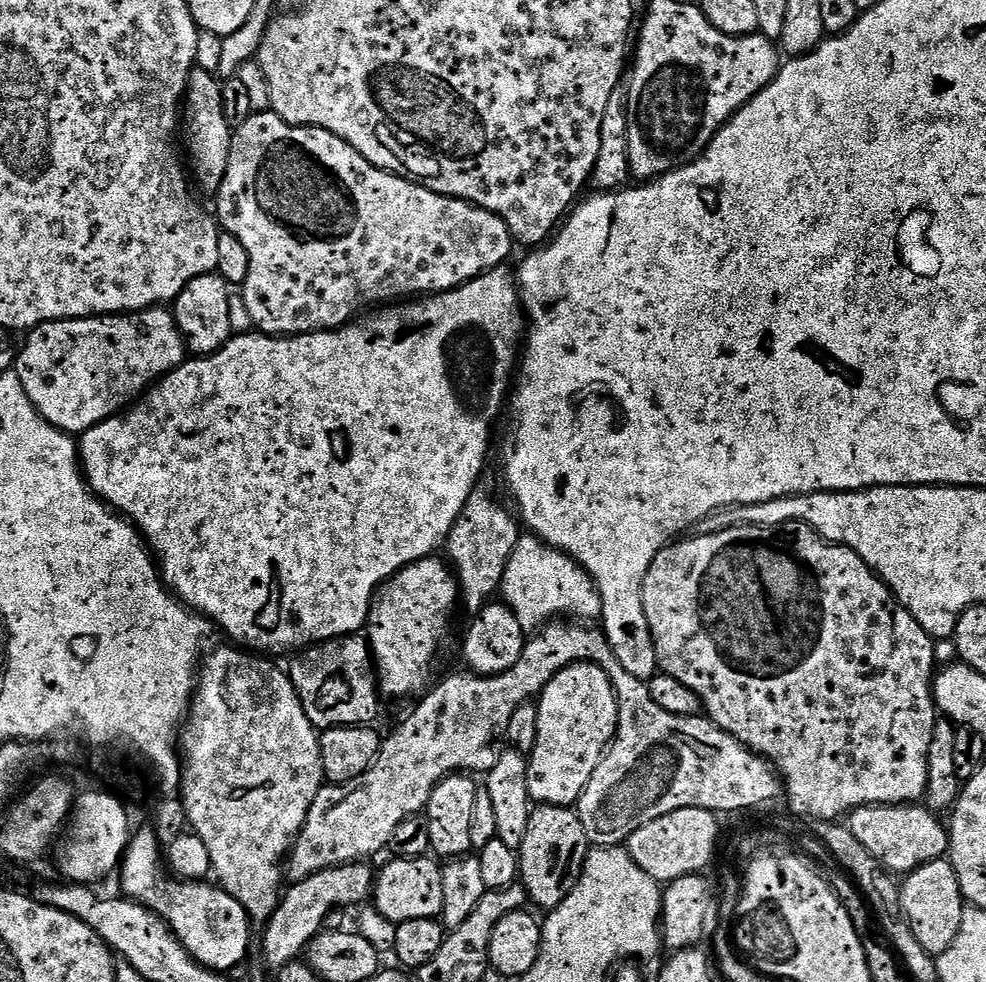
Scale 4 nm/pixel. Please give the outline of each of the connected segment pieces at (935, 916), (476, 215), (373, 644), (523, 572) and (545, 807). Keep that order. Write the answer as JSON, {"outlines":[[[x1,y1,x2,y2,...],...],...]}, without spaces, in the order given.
{"outlines":[[[951,859,930,861,907,873,902,880,900,901,910,930,914,930,914,938,918,938,926,954,938,958,946,950,950,950,950,942,958,938,962,914,966,907,964,895,958,886,958,874,954,874]],[[271,110,251,115,244,125,235,129,224,181,220,183,220,191,215,193,214,200,214,212,218,217,219,227,234,234,234,238,238,238,242,246,246,246,246,254,250,254,250,274,242,286,246,310,250,310,253,325,261,333,273,338,294,336,301,332,335,330,344,327,357,314,373,306,396,302,401,298,416,298,421,294,449,292,450,289,459,288,468,280,481,276,483,272,501,267,505,263,504,259,511,254,512,248,514,249,512,235,501,216,495,216,493,212,487,212,485,208,480,208,476,204,467,204,464,200,455,200,453,196,432,192,423,184,403,175,383,172,382,169,375,168,369,160,362,158,362,154,354,151,342,138,321,128,301,128,288,124]],[[430,555,406,565,384,581,372,597,366,639,372,649,381,697,404,700,429,687,432,663,452,628,452,611,462,600,455,571,443,559,436,559,435,555]],[[531,534,521,535,518,546,514,546,514,554,510,554,502,581,502,600,528,634,557,618,583,618,592,622,602,612,600,594,592,575,565,552]],[[541,804,533,807,530,826,520,851,520,875,528,899,534,905,551,910,556,908,574,890,584,869,590,845,586,830,582,830,579,811,562,804]]]}

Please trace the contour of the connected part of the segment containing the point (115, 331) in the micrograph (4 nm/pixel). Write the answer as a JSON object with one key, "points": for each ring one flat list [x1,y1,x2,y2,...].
{"points":[[164,306,145,308,143,312,85,318,83,320,51,320,48,324,39,324,36,328,31,329,27,336,28,341,25,342,24,349,18,352,14,360,16,376,22,382,22,390,26,390,30,402,40,411,40,416,46,418,55,428,60,428,69,434,82,434,96,424,101,424,103,420,108,420,111,416,125,411,149,385,167,376,179,364,184,363,186,359,186,345,183,336,180,335,180,327,176,325,176,317]]}

